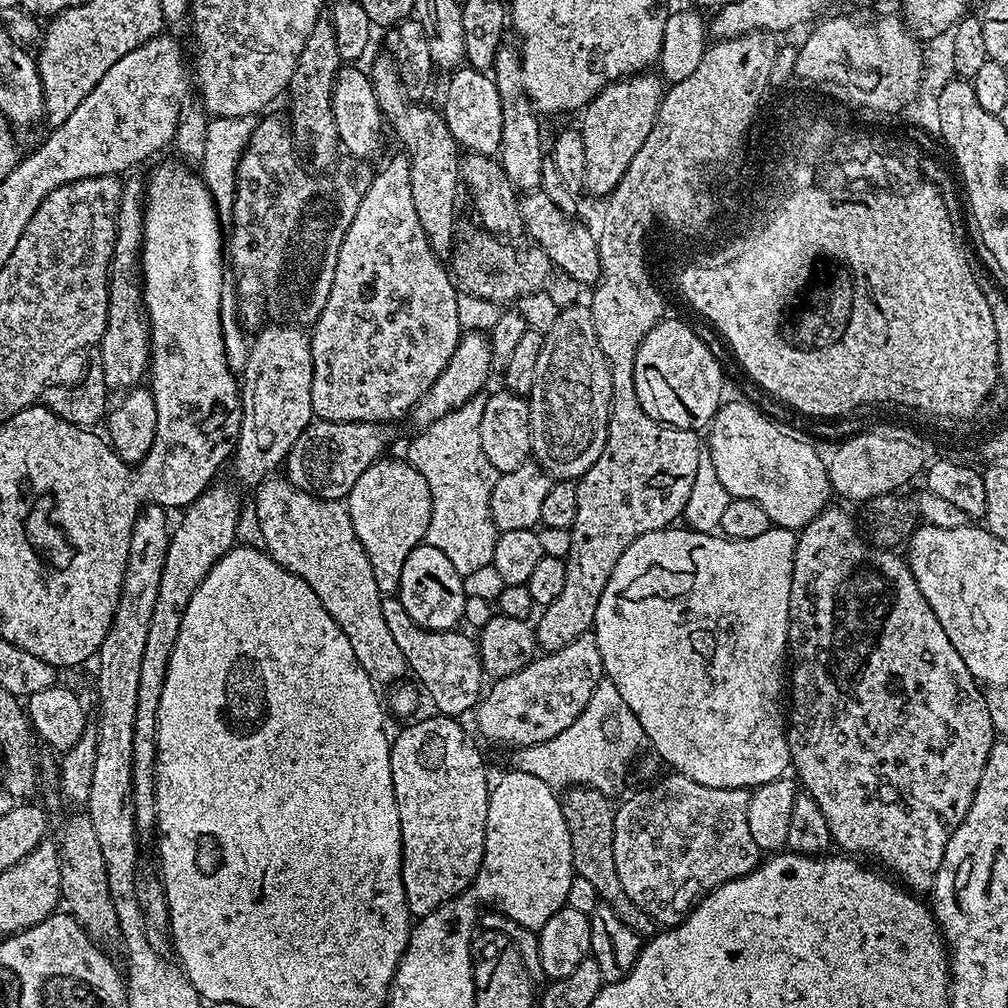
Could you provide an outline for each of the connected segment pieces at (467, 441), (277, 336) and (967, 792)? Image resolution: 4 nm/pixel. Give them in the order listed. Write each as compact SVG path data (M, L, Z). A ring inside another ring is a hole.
M483 395L472 396L430 427L419 429L412 449L406 453L408 463L416 467L418 474L426 478L426 486L430 486L432 513L426 542L434 550L442 550L462 577L492 563L498 535L490 514L490 494L498 473L482 451L482 437L478 435L484 401Z
M273 324L261 327L255 333L256 341L251 341L248 361L242 371L242 395L240 397L240 433L234 445L234 455L230 460L232 472L244 484L259 486L273 475L272 472L283 465L290 446L298 442L298 434L312 423L312 346L310 336L303 327L290 324Z
M828 506L800 529L796 537L790 582L788 652L791 659L792 656L796 659L796 669L792 676L790 672L792 712L790 708L786 716L791 767L803 791L812 795L818 804L818 810L822 810L826 826L830 828L833 845L844 854L877 856L885 864L883 867L905 889L916 894L927 893L934 882L938 866L942 866L946 842L950 842L952 832L966 818L970 802L974 802L974 790L978 790L982 770L986 770L986 758L990 758L990 750L997 743L998 733L992 725L987 695L970 674L966 662L962 662L958 650L954 650L954 642L946 638L946 630L942 630L942 622L938 622L934 610L930 610L930 602L922 598L922 590L918 590L918 582L914 582L914 574L908 569L907 559L899 551L876 548L869 543L858 531L857 521L851 515L848 517L840 508Z

